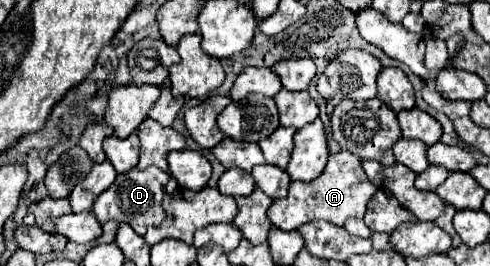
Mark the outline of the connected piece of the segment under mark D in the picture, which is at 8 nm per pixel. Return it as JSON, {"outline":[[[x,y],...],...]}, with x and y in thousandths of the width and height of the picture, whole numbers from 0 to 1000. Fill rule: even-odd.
{"outline":[[[304,628],[296,643],[288,635],[267,635],[259,650],[239,658],[239,673],[231,680],[231,695],[210,718],[194,763],[190,763],[190,801],[198,816],[202,838],[214,838],[222,823],[243,831],[243,838],[263,838],[276,876],[296,883],[300,853],[324,853],[337,793],[333,793],[333,733],[337,733],[337,695],[345,680],[345,650],[320,635],[320,628]]]}

